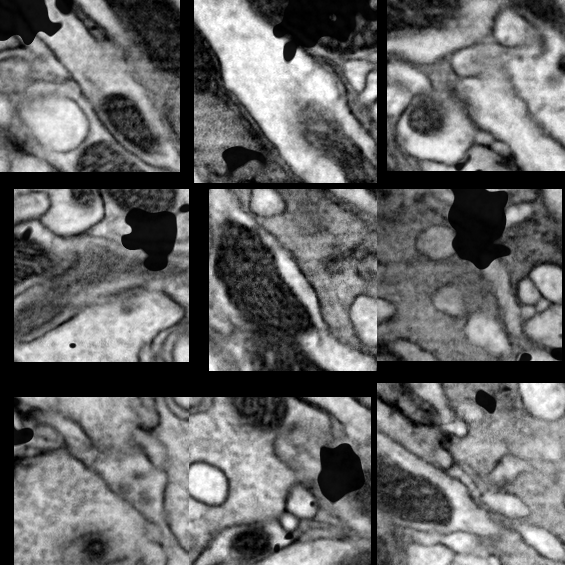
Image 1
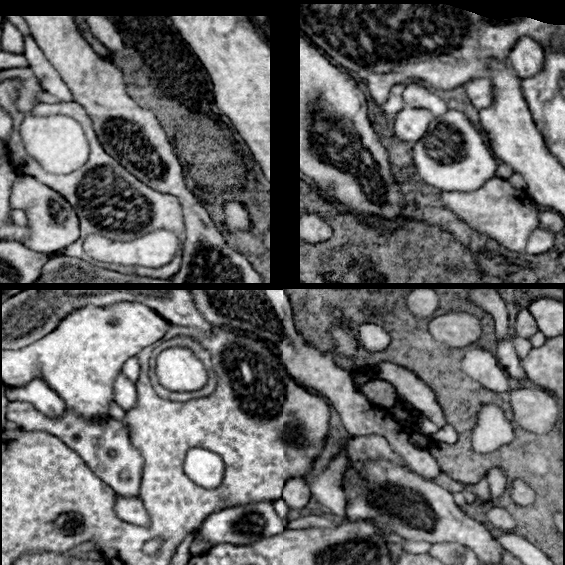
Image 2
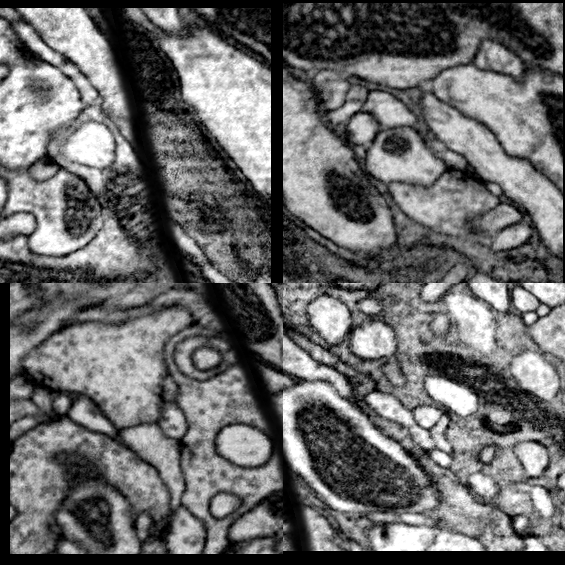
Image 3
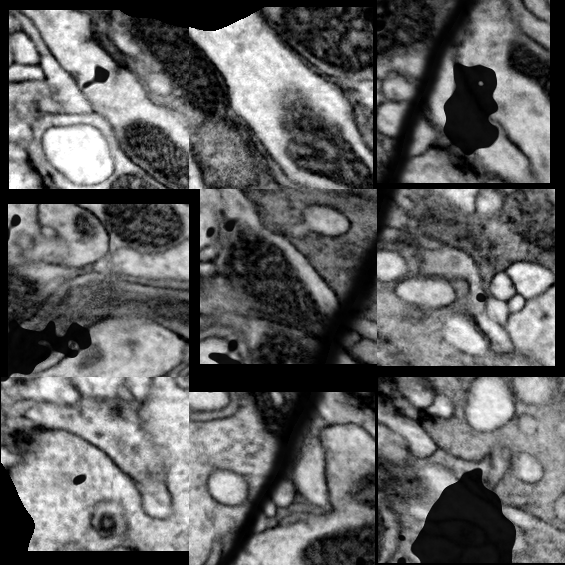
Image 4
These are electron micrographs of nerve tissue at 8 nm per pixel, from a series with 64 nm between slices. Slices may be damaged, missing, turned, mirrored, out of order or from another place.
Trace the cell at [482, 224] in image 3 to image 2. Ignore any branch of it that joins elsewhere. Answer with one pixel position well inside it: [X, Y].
[552, 221]

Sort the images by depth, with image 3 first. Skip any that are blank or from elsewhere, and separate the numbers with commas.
3, 1, 2, 4

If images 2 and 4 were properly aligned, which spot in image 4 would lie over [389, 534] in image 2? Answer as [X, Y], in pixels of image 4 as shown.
[386, 511]

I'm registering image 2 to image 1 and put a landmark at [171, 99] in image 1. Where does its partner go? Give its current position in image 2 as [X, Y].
[175, 126]

